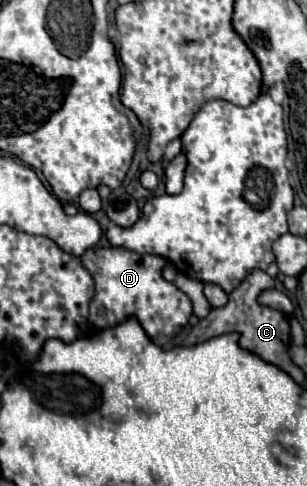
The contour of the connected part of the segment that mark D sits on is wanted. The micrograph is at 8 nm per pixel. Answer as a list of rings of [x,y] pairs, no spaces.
[[[121,247],[89,249],[81,255],[81,263],[95,279],[95,299],[91,301],[89,323],[95,329],[113,327],[135,315],[141,321],[145,333],[159,345],[177,335],[177,331],[189,321],[193,313],[191,299],[173,283],[161,277],[165,259],[159,255],[139,255]]]

